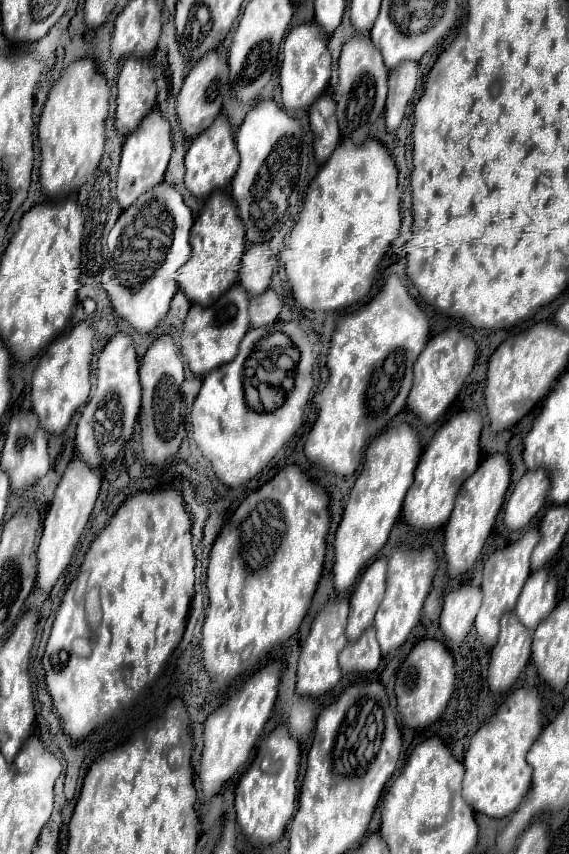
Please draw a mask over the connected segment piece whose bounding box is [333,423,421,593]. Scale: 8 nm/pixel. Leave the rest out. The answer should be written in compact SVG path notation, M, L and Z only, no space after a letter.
M399 425L391 427L383 435L379 435L365 451L365 463L363 471L359 473L349 501L343 511L343 519L339 523L339 529L335 533L335 589L339 593L349 591L363 569L369 565L369 561L381 551L385 545L397 517L401 515L401 505L405 499L407 489L411 487L415 467L421 457L421 443L419 435L411 425Z

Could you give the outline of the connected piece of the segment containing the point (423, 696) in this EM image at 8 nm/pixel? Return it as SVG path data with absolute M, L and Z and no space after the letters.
M435 639L419 641L403 661L395 679L397 709L403 723L413 729L425 729L431 723L435 723L453 695L453 685L455 685L455 663L447 647Z

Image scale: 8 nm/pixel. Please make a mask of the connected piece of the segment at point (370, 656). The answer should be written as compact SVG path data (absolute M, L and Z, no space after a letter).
M369 627L357 641L347 643L347 647L339 655L339 665L345 673L375 671L379 667L379 661L381 661L381 651L373 627Z

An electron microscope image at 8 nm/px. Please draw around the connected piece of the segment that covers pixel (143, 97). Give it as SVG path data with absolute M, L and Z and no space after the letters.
M129 57L117 79L117 111L115 129L129 135L139 127L139 121L155 107L157 85L155 71L147 59Z

